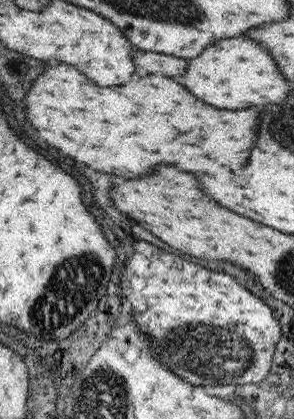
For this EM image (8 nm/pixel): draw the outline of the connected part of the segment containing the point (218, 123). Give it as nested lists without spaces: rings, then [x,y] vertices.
[[[71,66],[47,68],[37,78],[37,82],[33,82],[31,90],[25,96],[25,116],[29,124],[37,130],[37,138],[41,142],[57,148],[61,154],[73,158],[75,162],[87,164],[93,170],[117,174],[123,178],[139,178],[159,166],[171,164],[179,170],[199,176],[200,189],[203,189],[201,178],[217,174],[223,166],[239,168],[247,162],[255,148],[257,130],[255,110],[217,110],[187,94],[187,90],[183,90],[183,86],[179,86],[171,78],[159,74],[135,76],[123,86],[101,88],[89,78],[83,78],[83,74],[79,74],[77,70],[71,70]]]

